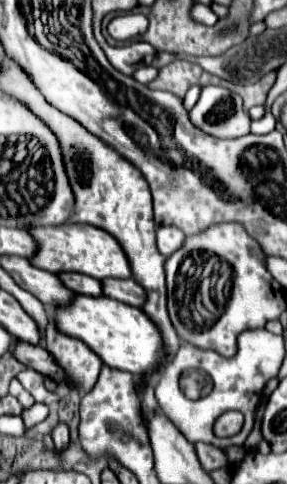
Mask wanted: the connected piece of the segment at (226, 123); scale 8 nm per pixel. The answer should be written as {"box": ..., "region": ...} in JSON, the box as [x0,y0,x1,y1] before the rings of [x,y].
{"box":[189,85,251,139],"region":[[[207,85],[201,89],[199,101],[189,111],[191,123],[217,139],[235,139],[249,133],[251,119],[243,111],[243,101],[237,93],[225,87]]]}

